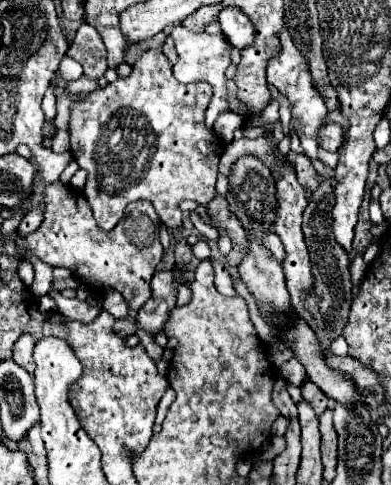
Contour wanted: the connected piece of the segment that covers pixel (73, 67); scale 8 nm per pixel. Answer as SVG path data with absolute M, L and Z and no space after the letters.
M66 56L66 58L60 62L58 78L64 78L66 82L70 82L70 80L78 80L80 76L82 76L82 64Z

